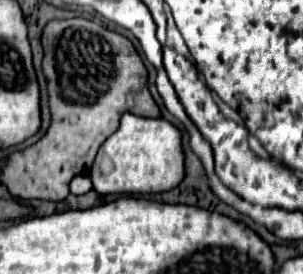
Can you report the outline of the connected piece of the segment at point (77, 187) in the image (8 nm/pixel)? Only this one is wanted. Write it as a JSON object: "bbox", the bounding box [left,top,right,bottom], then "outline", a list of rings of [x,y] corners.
{"bbox":[71,175,91,195],"outline":[[[87,175],[73,177],[73,181],[71,181],[71,193],[73,195],[83,195],[87,191],[91,191],[91,179]]]}

